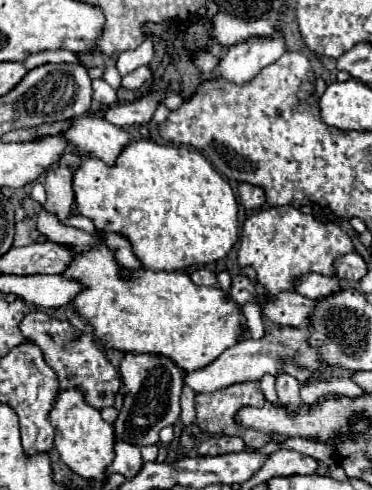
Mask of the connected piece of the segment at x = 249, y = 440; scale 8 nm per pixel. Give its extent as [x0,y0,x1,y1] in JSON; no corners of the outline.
[195,381,271,449]

